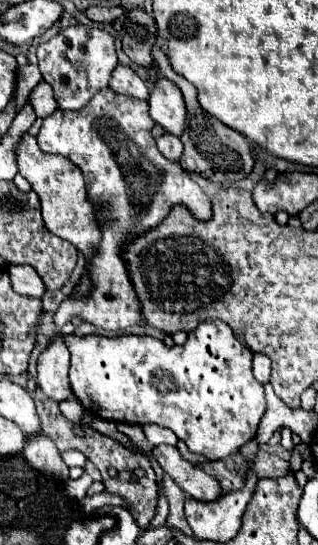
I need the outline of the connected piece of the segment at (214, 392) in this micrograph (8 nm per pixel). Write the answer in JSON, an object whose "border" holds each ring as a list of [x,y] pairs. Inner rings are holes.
{"border":[[[205,320],[201,326],[197,326],[197,330],[189,332],[189,338],[183,346],[173,348],[167,348],[161,340],[151,336],[77,338],[75,334],[69,334],[65,336],[65,342],[71,352],[71,388],[85,412],[113,422],[141,426],[159,424],[171,428],[193,454],[201,454],[209,460],[229,458],[237,454],[245,442],[255,438],[259,420],[265,412],[265,392],[251,372],[253,352],[233,336],[225,322]]]}

